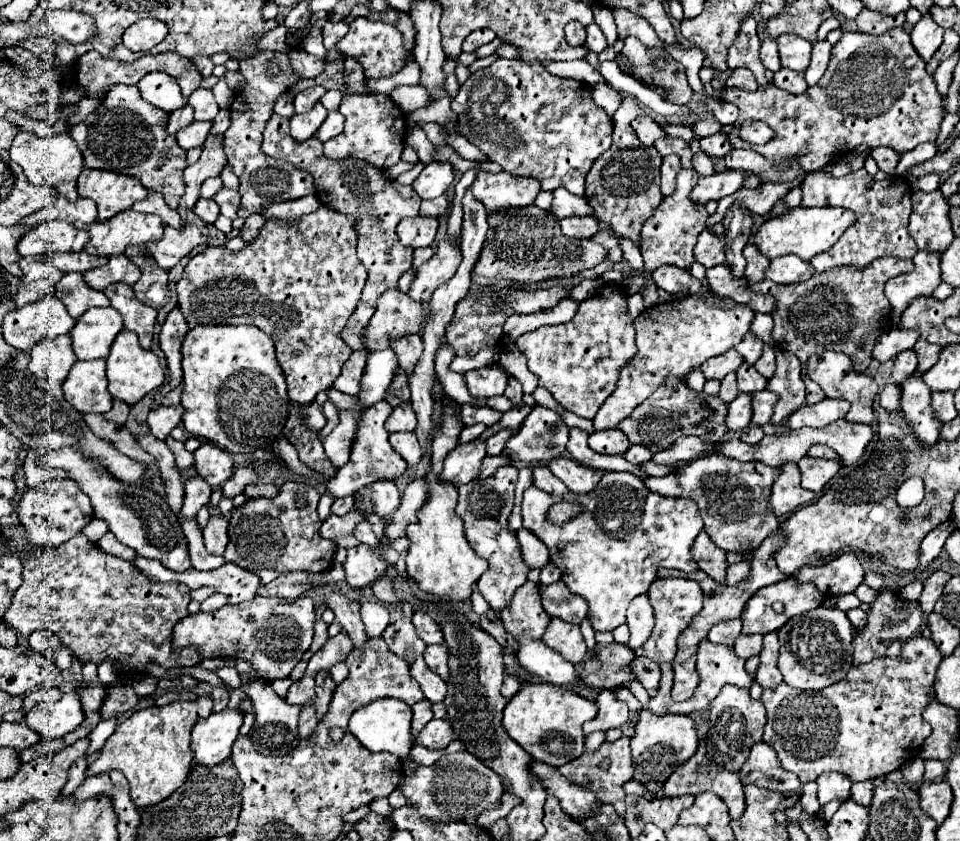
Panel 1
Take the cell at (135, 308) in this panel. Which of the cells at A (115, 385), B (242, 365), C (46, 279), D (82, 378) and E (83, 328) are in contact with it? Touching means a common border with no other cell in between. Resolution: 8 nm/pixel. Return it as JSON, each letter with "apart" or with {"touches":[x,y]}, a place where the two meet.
{"A":{"touches":[137,339]},"B":"apart","C":"apart","D":"apart","E":{"touches":[119,314]}}

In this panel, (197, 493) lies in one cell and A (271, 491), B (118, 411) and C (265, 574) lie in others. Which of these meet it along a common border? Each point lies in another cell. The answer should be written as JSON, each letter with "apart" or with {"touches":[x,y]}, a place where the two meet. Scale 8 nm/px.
{"A":"apart","B":"apart","C":"apart"}

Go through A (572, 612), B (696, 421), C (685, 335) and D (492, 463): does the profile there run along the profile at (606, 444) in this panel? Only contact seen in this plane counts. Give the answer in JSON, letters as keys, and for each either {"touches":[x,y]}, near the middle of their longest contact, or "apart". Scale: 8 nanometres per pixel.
{"A":"apart","B":{"touches":[625,435]},"C":{"touches":[606,428]},"D":"apart"}

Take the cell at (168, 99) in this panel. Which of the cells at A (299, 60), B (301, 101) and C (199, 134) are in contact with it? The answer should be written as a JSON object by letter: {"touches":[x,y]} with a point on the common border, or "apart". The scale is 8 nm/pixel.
{"A":"apart","B":"apart","C":"apart"}

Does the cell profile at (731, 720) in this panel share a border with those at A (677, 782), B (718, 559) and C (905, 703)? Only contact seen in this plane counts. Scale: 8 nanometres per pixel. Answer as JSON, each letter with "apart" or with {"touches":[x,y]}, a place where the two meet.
{"A":{"touches":[714,762]},"B":"apart","C":{"touches":[766,718]}}

